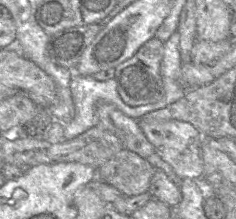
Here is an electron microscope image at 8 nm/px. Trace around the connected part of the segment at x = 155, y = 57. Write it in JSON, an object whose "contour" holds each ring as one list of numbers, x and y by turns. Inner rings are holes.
{"contour":[[154,36,132,57,114,68,117,91,124,103,141,106,155,103,163,97,160,73,163,55,164,42]]}

